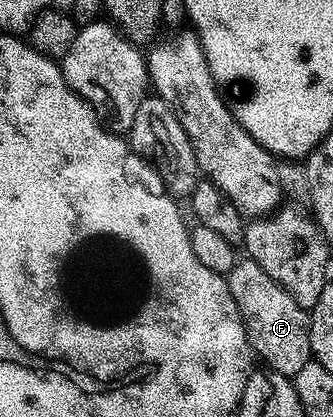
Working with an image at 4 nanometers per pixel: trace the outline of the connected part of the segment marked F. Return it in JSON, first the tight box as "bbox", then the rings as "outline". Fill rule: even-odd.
{"bbox":[225,259,312,378],"outline":[[[240,259],[232,267],[232,271],[225,274],[228,287],[236,299],[238,308],[242,310],[242,320],[254,342],[254,349],[259,358],[276,373],[283,373],[286,377],[294,378],[304,367],[304,363],[312,360],[310,348],[310,313],[292,299],[288,291],[272,275],[264,271],[255,261]]]}

